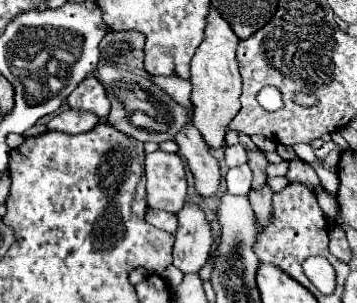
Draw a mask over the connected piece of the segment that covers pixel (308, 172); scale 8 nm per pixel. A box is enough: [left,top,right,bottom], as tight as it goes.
[287,160,321,192]

